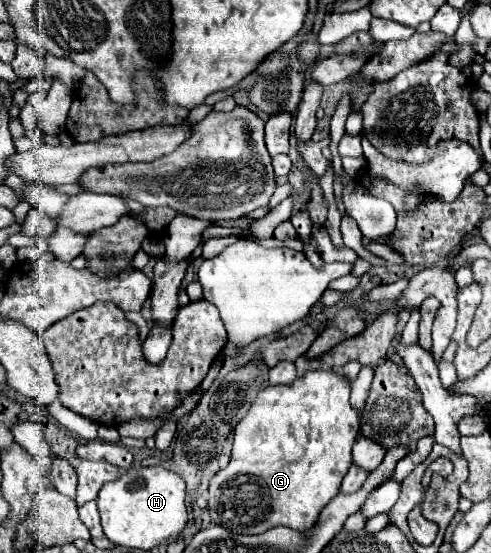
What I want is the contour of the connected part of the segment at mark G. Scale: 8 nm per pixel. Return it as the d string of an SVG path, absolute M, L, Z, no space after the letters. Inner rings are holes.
M309 370L305 376L297 378L289 386L267 386L267 388L259 390L259 394L253 400L247 416L235 428L231 462L223 470L225 480L219 486L221 494L217 494L217 488L209 488L209 512L211 512L211 516L217 520L217 524L233 530L235 534L263 534L265 530L275 528L275 526L287 526L287 528L293 528L293 530L309 530L317 522L321 510L331 502L331 498L337 496L341 480L347 474L349 466L353 464L351 446L355 444L357 436L359 436L359 412L351 404L351 380L347 380L343 374L337 374L335 370Z

